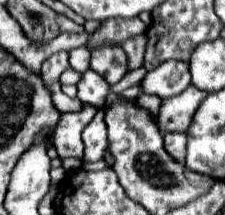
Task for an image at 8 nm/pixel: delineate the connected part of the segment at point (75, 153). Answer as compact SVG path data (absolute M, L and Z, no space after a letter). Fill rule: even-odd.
M83 105L81 113L65 113L61 117L61 123L55 129L53 147L57 149L59 157L75 157L83 159L83 141L81 131L97 113L98 109L91 105Z

